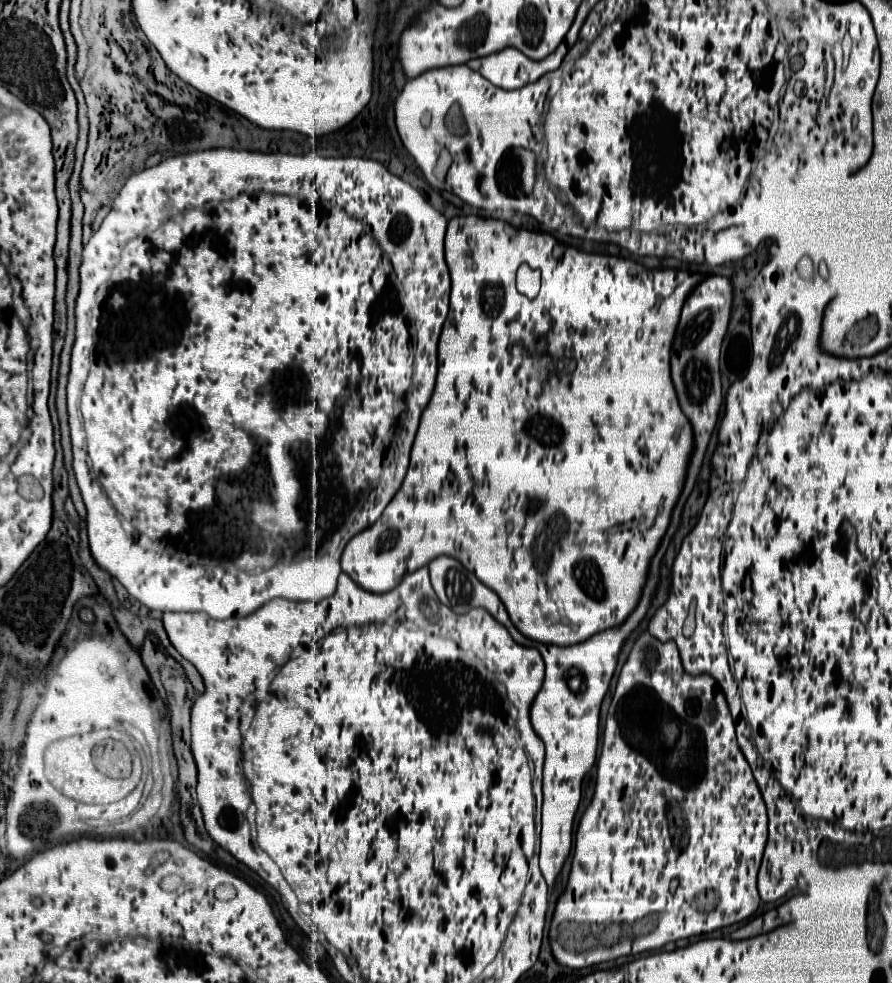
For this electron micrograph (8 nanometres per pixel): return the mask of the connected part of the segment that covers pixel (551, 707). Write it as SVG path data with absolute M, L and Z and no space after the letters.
M642 608L616 630L604 630L586 642L574 646L534 646L546 662L546 680L538 692L530 718L536 734L546 744L544 762L544 804L542 804L542 834L540 834L540 870L548 886L554 886L570 848L572 848L572 826L574 816L582 798L582 780L592 770L598 752L598 728L600 728L600 706L610 688L610 680L618 666L620 650L626 638L638 628L646 612Z

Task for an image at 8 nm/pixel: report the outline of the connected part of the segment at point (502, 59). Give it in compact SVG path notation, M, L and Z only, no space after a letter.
M566 42L566 46L558 46L556 52L552 52L548 58L536 62L536 60L526 58L520 50L506 48L482 58L478 72L498 88L516 90L534 82L536 78L540 78L542 74L550 70L558 70L568 50L570 46Z

